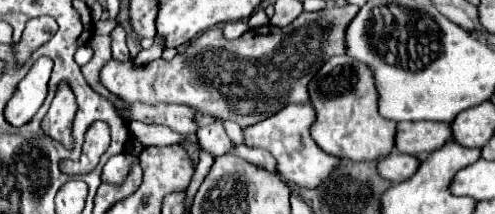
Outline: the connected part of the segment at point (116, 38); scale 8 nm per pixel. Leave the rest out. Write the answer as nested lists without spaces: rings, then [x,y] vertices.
[[[115,26],[113,32],[111,32],[111,52],[113,52],[113,58],[119,60],[119,62],[129,62],[131,60],[129,50],[125,46],[125,30],[123,30],[123,26]]]

